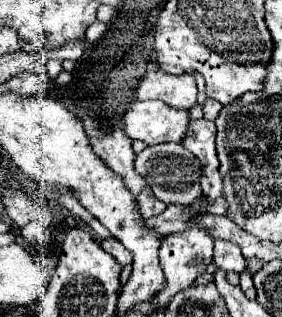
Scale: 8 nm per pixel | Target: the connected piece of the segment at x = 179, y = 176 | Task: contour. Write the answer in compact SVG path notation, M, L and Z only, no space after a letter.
M165 143L165 145L159 145L159 147L153 147L153 145L145 147L135 157L135 171L141 177L145 177L147 185L153 189L153 195L167 205L169 203L189 205L193 199L197 199L201 195L201 187L199 187L201 165L199 165L199 159L179 143L177 145Z

